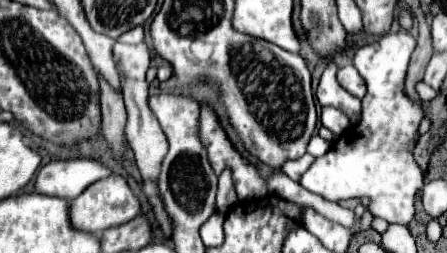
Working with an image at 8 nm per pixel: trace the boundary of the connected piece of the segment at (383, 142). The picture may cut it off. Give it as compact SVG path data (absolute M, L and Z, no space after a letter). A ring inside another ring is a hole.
M362 47L354 55L354 67L364 77L368 91L362 99L362 121L352 127L346 135L340 135L336 143L324 157L318 157L314 165L300 177L300 185L316 195L322 195L328 201L368 197L370 213L382 217L390 223L408 225L414 219L414 195L422 187L422 169L414 161L414 139L418 137L420 121L424 119L424 107L404 93L404 79L408 67L408 51L370 51ZM344 139L350 143L344 145Z

